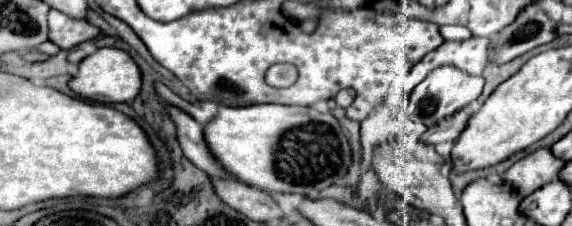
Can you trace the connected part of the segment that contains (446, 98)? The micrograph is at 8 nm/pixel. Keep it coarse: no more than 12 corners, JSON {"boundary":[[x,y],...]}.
{"boundary":[[434,69],[412,91],[410,117],[432,127],[478,99],[482,75]]}

